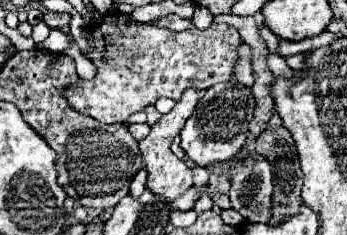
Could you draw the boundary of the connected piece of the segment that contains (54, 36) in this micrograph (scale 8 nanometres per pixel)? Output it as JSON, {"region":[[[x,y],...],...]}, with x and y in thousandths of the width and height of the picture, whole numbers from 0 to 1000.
{"region":[[[147,123],[141,157],[118,183],[118,200],[147,226],[182,226],[187,209],[205,200],[205,166],[182,123]]]}

